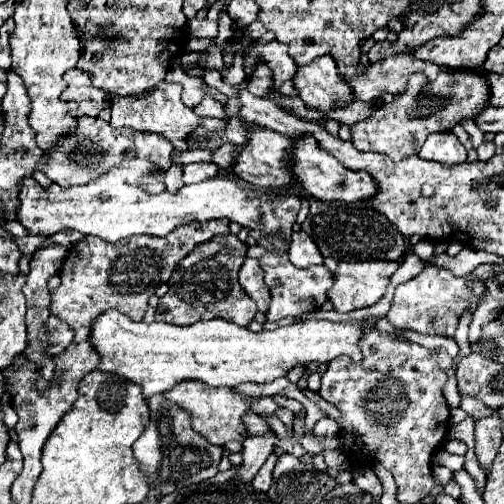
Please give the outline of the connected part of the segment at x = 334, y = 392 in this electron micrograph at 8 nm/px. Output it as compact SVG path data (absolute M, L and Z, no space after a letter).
M371 327L363 337L361 351L365 359L359 365L341 365L347 357L335 359L335 365L327 365L319 391L341 413L341 435L351 443L348 459L359 465L356 455L371 457L375 467L391 471L399 501L423 501L429 493L441 495L443 485L435 483L431 461L449 429L443 427L449 425L449 407L443 397L445 371L439 369L435 353L429 349L401 341L377 327Z

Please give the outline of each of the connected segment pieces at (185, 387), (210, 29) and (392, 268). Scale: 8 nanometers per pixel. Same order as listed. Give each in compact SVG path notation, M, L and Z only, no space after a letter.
M189 379L189 381L181 381L173 389L169 389L165 393L165 399L175 403L177 407L185 409L191 415L191 427L215 445L225 445L227 441L247 437L247 431L245 431L241 417L245 411L249 411L251 397L237 393L235 389L211 389L203 381Z
M191 19L189 33L193 37L215 37L217 35L217 21L209 19Z
M353 261L353 263L339 263L337 271L333 273L333 287L327 291L327 299L333 303L333 309L339 313L349 313L355 309L375 305L391 279L391 275L399 269L395 261Z

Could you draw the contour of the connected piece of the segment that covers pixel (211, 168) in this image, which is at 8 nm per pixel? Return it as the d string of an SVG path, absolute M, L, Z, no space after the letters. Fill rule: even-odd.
M191 163L183 167L183 183L201 183L205 179L211 179L219 173L219 167L215 163Z

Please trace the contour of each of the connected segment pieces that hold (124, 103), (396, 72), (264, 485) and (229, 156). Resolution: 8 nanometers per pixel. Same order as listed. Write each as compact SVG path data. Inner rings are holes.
M161 81L157 87L159 87L159 89L155 89L155 91L151 93L151 97L143 97L143 99L111 97L111 111L113 111L113 113L111 113L111 125L113 125L113 127L131 127L131 129L135 129L135 131L159 133L159 135L163 135L167 141L171 141L171 145L173 145L175 151L187 151L187 149L189 149L189 147L187 147L187 139L191 137L193 129L199 127L199 125L206 127L209 131L216 133L219 137L225 133L224 120L210 117L206 118L206 121L204 121L202 117L197 117L197 115L193 113L193 109L189 109L189 107L185 107L185 105L181 103L181 89L183 89L181 85Z
M393 55L393 57L385 57L385 59L377 61L377 63L373 63L369 67L369 73L363 75L363 77L361 75L355 75L353 79L345 77L345 75L341 75L341 77L347 81L347 85L351 85L351 91L355 95L355 99L359 99L359 101L373 101L373 99L379 99L385 91L387 93L403 91L403 87L407 85L409 73L425 73L427 79L435 79L441 71L443 71L443 67L437 67L433 63L425 63L421 59L413 59L411 55Z
M269 455L269 459L265 461L265 465L257 471L257 475L255 475L255 479L253 479L253 487L255 487L255 489L259 489L259 491L269 491L269 487L271 487L271 483L273 483L271 473L273 473L275 463L277 463L277 455Z
M225 143L219 151L215 151L215 153L213 153L213 161L215 161L221 169L227 169L227 167L231 167L231 165L233 165L235 157L239 155L239 151L241 151L241 147L239 147L239 145Z

